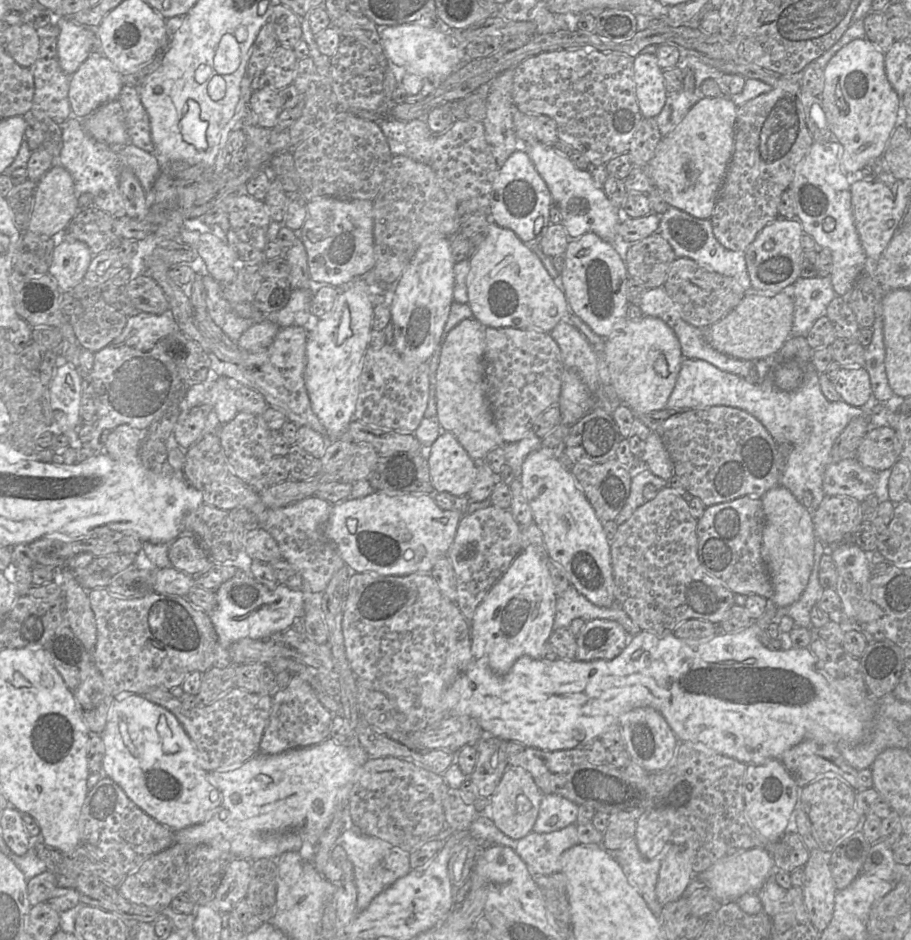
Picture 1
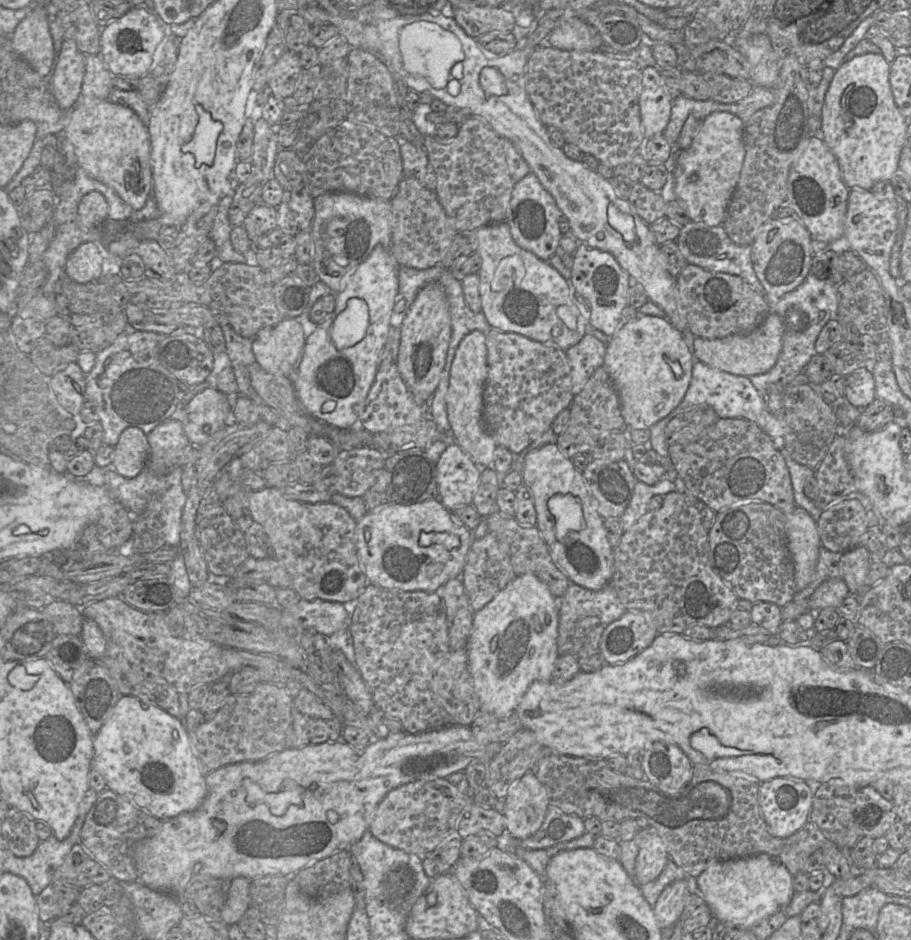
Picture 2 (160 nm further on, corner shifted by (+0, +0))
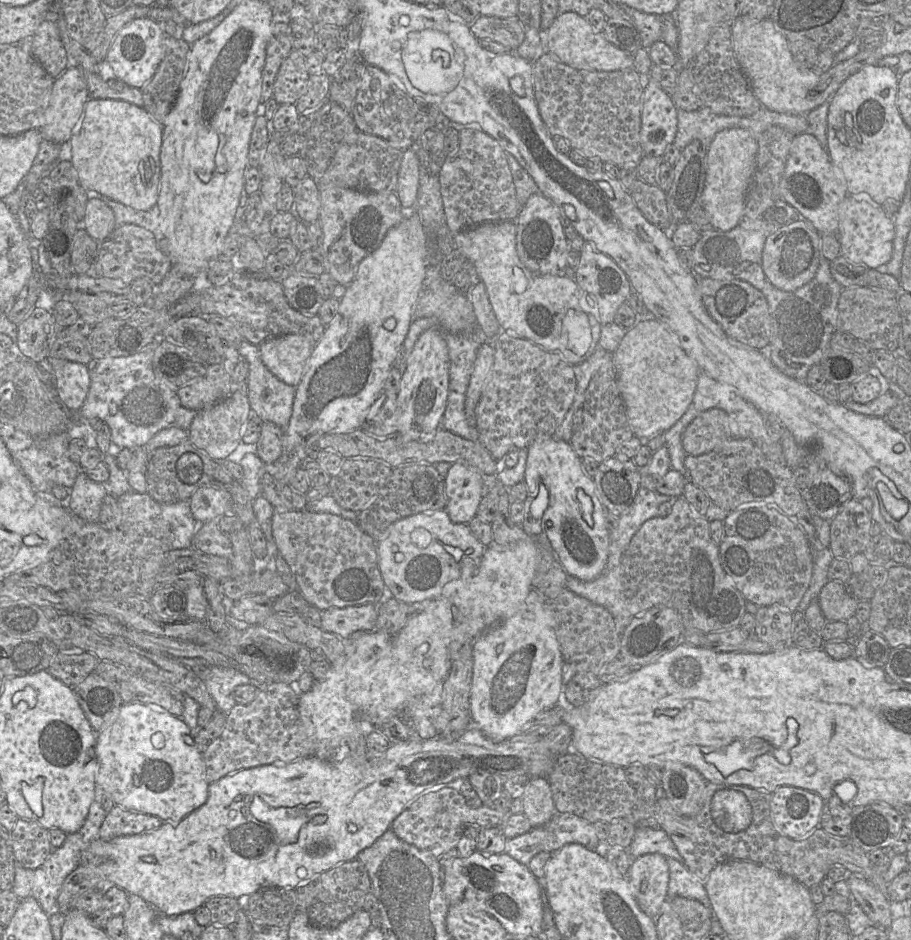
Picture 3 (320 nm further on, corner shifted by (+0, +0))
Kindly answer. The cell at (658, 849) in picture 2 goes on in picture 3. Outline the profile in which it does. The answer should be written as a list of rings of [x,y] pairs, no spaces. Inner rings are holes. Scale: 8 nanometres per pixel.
[[[649,853],[633,858],[629,883],[640,909],[653,919],[667,906],[669,878],[663,855]]]

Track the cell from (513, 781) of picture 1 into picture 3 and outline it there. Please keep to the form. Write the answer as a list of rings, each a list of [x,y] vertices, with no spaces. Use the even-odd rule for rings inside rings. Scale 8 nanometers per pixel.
[[[545,777],[531,779],[521,800],[523,814],[532,828],[543,826],[556,813],[551,787]]]

